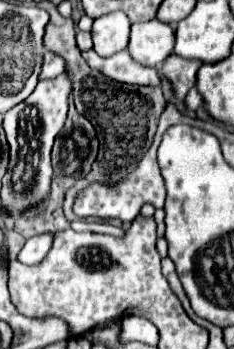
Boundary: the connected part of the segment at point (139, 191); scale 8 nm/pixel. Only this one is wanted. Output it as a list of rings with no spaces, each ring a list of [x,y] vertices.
[[[168,104],[164,114],[160,116],[160,124],[158,124],[158,132],[154,136],[154,144],[150,146],[150,150],[146,152],[146,156],[142,158],[142,162],[138,164],[138,168],[122,182],[116,182],[112,186],[108,186],[108,182],[102,182],[102,184],[92,184],[88,186],[86,190],[82,190],[78,196],[76,196],[76,202],[74,202],[74,212],[80,216],[80,218],[88,218],[88,216],[98,216],[98,218],[120,218],[124,224],[128,220],[134,220],[138,214],[140,214],[140,208],[150,202],[150,204],[164,204],[166,200],[166,186],[164,186],[164,178],[160,174],[160,168],[158,168],[158,162],[156,162],[156,148],[162,140],[162,134],[172,126],[172,124],[180,124],[180,122],[186,122],[186,124],[192,124],[194,120],[190,120],[188,116],[184,116],[174,104]]]

